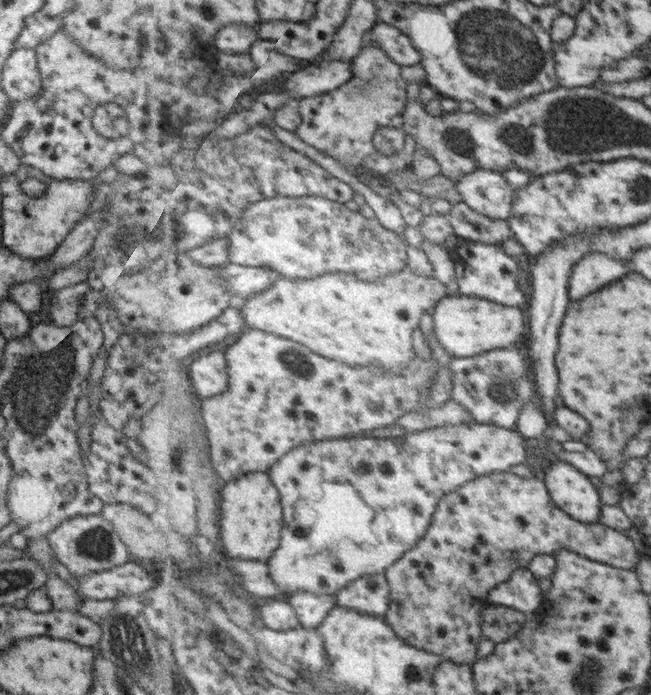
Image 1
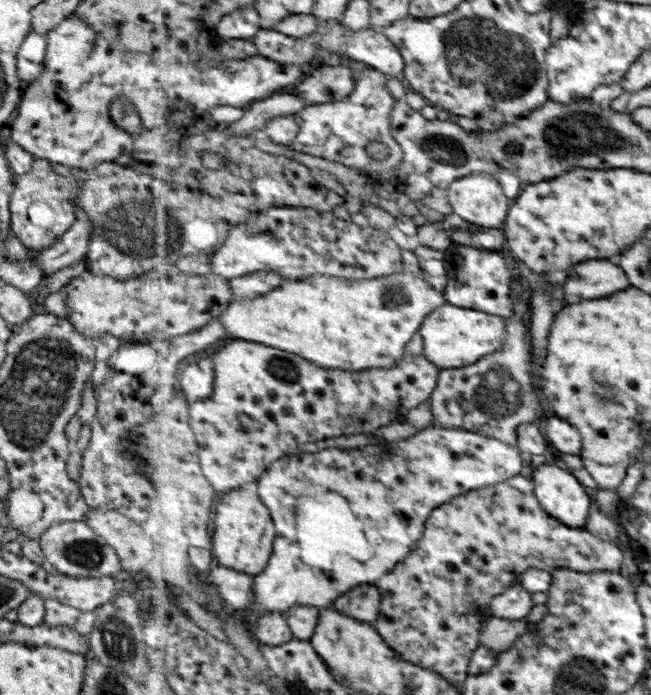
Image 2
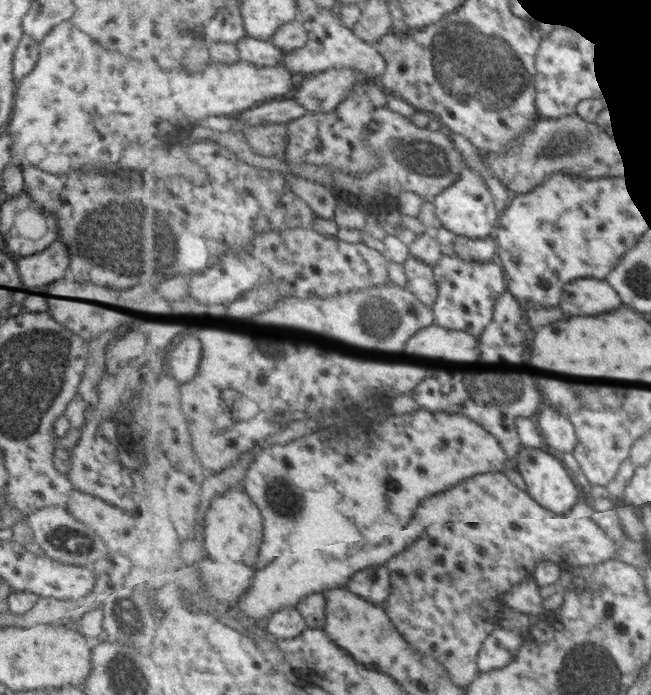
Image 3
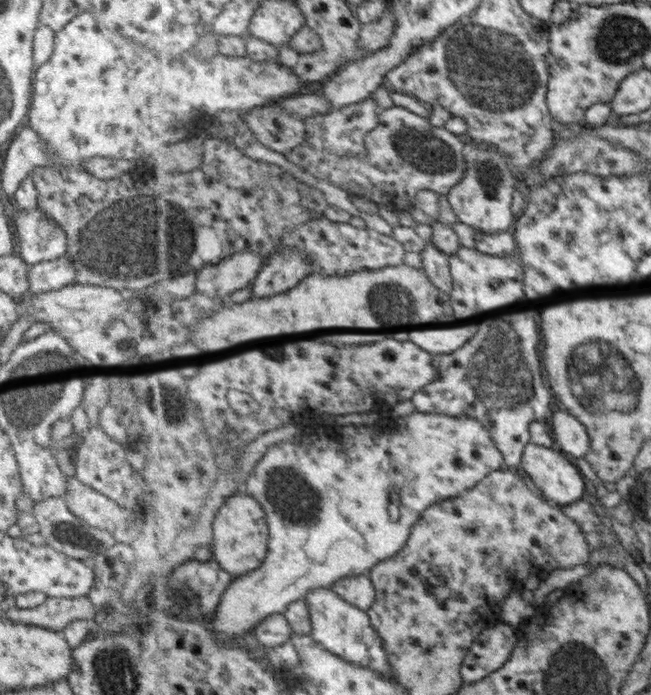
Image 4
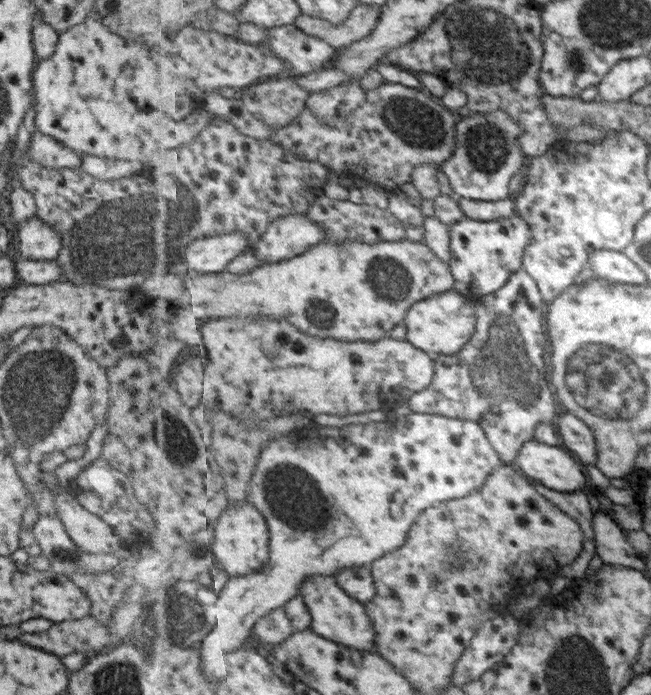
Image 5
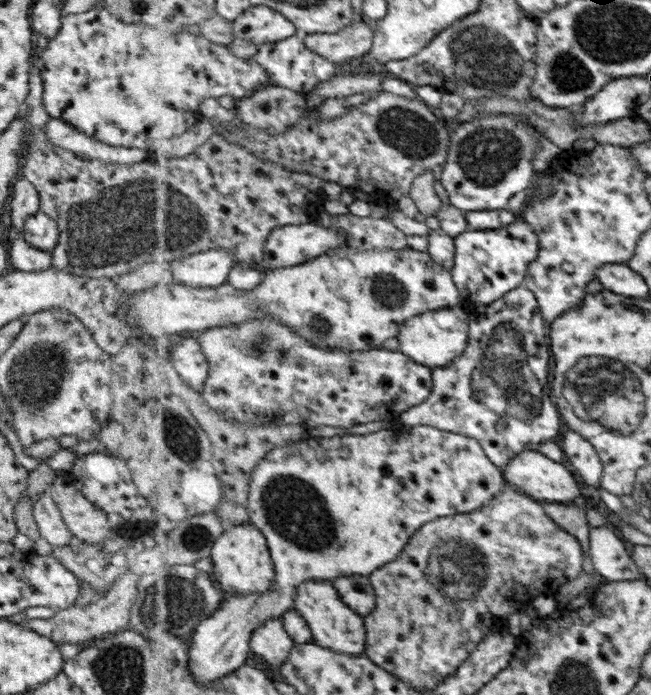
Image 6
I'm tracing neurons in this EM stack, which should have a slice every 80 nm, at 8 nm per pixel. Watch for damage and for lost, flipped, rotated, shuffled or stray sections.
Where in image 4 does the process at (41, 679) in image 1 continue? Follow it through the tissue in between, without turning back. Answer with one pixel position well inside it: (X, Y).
(7, 657)

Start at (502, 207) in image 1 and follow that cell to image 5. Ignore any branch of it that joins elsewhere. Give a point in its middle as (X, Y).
(488, 156)

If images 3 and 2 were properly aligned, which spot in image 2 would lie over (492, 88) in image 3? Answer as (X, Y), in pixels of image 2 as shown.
(503, 80)

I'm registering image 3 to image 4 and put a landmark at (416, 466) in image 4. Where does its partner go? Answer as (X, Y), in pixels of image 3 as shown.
(409, 464)

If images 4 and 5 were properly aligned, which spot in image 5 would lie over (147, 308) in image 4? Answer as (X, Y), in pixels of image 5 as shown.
(144, 304)

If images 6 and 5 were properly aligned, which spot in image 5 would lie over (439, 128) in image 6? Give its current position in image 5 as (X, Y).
(439, 115)

